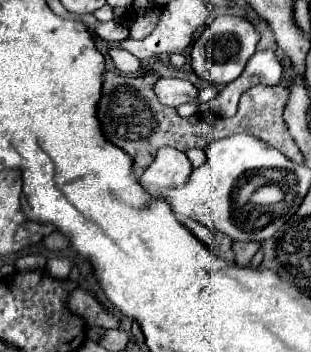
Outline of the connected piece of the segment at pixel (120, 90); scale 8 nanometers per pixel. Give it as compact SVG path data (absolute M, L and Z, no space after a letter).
M105 72L103 86L101 86L101 100L97 102L97 118L101 122L103 136L127 152L133 158L135 168L147 168L153 162L153 152L161 146L171 146L181 152L189 148L205 148L211 138L205 136L201 130L201 120L197 116L181 118L175 108L163 106L155 92L153 84L159 76L145 74L145 76L125 76L115 72Z

